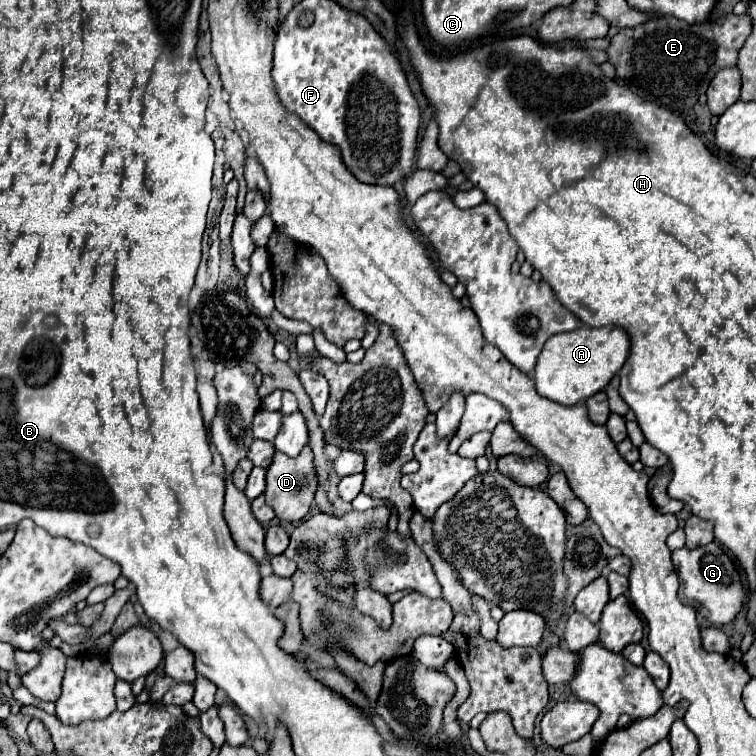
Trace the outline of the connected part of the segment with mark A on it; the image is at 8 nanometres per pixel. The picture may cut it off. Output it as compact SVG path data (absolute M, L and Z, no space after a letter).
M578 327L568 333L556 333L546 343L538 355L534 367L534 383L540 395L552 399L560 405L576 405L586 401L594 393L602 391L608 381L620 371L630 353L630 341L624 329L608 327Z

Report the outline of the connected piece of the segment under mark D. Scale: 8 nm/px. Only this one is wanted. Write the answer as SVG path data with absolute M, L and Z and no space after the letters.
M308 445L300 451L298 457L288 457L280 451L274 453L272 465L266 471L264 497L266 497L268 505L276 511L276 517L280 521L296 523L312 509L312 503L314 503L314 477L316 477L312 461L314 461L314 457L312 457L312 451L310 451Z

